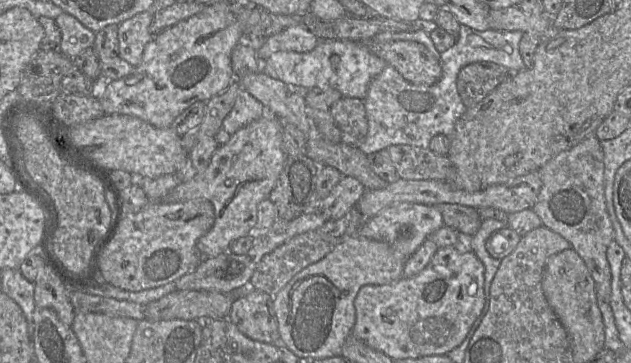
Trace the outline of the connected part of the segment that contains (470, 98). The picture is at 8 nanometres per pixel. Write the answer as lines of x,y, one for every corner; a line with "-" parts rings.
475,62
463,67
457,77
457,91
470,108
483,100
491,91
511,75
501,65
492,62

